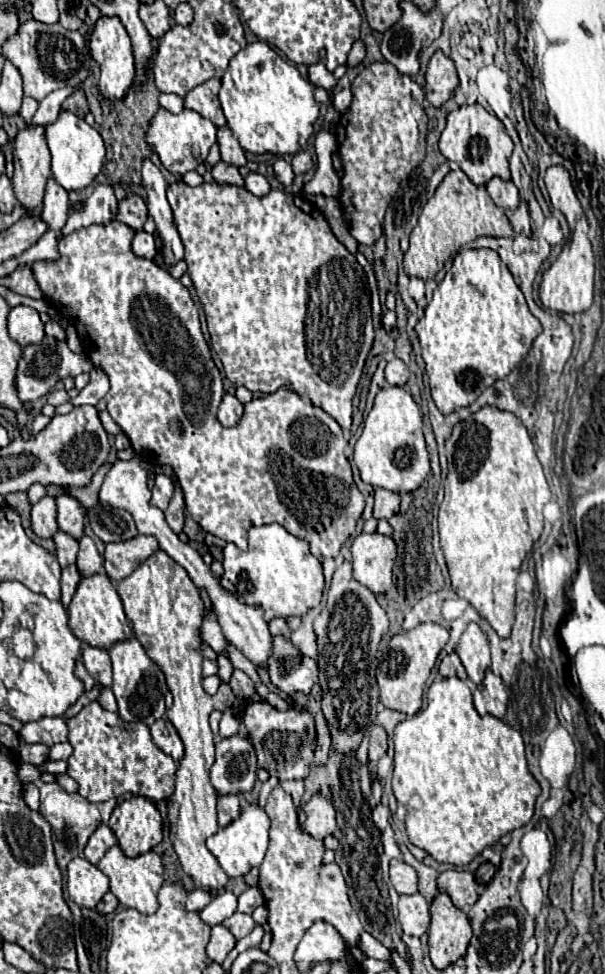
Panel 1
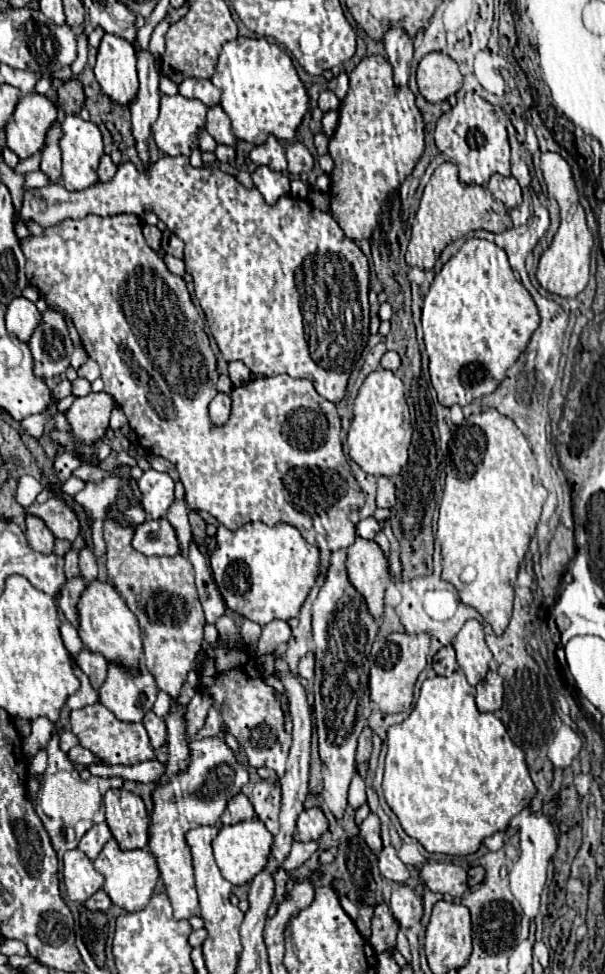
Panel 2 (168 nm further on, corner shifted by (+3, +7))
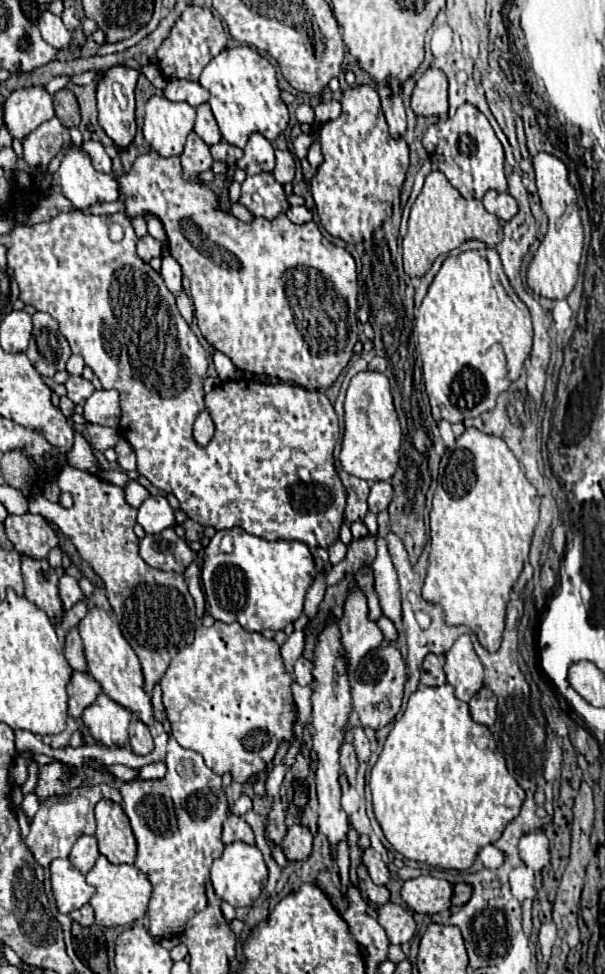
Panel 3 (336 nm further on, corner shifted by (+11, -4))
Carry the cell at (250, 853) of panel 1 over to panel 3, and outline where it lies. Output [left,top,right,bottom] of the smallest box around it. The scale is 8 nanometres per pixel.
[210,843,268,907]

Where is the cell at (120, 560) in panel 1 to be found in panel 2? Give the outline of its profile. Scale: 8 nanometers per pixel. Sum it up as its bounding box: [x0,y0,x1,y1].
[132,518,178,556]

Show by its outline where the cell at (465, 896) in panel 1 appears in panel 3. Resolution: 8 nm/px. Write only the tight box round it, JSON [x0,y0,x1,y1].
[400,875,452,915]

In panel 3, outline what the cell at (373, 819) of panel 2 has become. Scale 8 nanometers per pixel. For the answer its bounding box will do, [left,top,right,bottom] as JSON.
[358,865,390,907]

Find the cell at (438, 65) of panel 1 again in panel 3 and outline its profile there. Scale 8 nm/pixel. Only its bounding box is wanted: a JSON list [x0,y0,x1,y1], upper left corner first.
[412,69,448,115]

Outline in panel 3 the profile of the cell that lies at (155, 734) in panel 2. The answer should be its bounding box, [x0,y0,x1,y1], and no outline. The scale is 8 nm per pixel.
[130,719,154,755]

